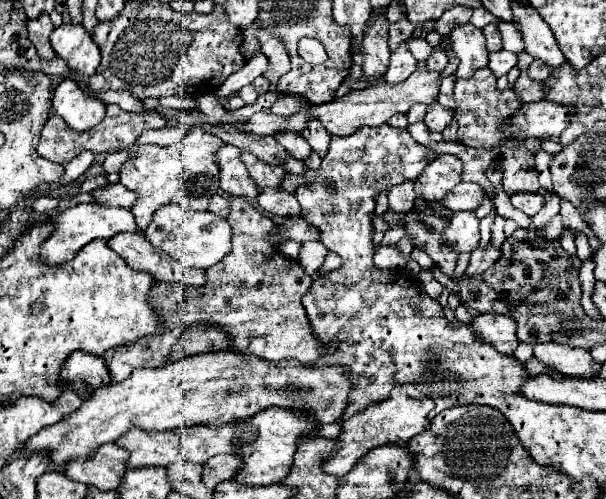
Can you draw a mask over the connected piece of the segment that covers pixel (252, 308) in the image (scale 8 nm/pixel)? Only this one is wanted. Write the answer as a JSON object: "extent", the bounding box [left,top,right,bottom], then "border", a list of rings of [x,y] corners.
{"extent":[103,198,337,382],"border":[[[233,198],[231,200],[231,216],[229,222],[233,224],[233,250],[215,266],[207,268],[207,284],[205,286],[185,286],[185,284],[169,284],[169,282],[157,282],[151,290],[151,304],[155,304],[155,312],[163,318],[163,328],[165,332],[159,336],[145,336],[137,340],[135,344],[129,346],[117,346],[111,348],[103,358],[107,362],[107,368],[111,372],[113,382],[125,380],[133,368],[139,366],[151,366],[159,368],[165,364],[167,352],[173,350],[175,342],[183,334],[185,328],[195,326],[197,322],[213,322],[219,328],[223,328],[231,338],[233,338],[233,350],[239,354],[247,356],[259,356],[269,362],[279,362],[287,358],[297,358],[301,364],[315,364],[317,358],[335,352],[337,344],[323,344],[315,338],[311,332],[311,324],[307,322],[307,312],[301,304],[301,298],[309,290],[309,284],[313,278],[301,268],[297,260],[285,258],[275,244],[271,244],[269,236],[275,232],[273,220],[265,218],[257,208],[253,208],[247,200],[243,198]]]}

